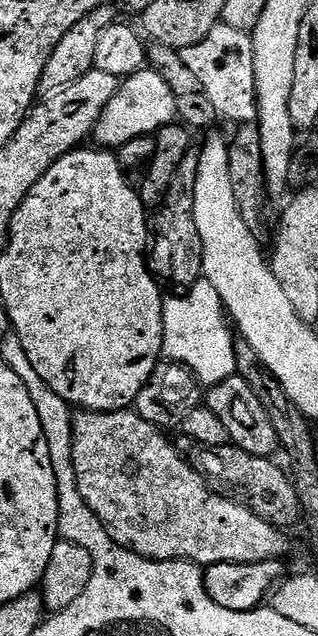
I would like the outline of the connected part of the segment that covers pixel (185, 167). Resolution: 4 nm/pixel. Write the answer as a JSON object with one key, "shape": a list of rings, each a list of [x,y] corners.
{"shape":[[[191,148],[179,164],[170,181],[168,195],[154,214],[154,242],[164,253],[164,270],[156,270],[154,277],[161,289],[172,296],[187,294],[204,276],[204,245],[198,236],[198,224],[194,224],[194,180],[198,180],[200,151]]]}

